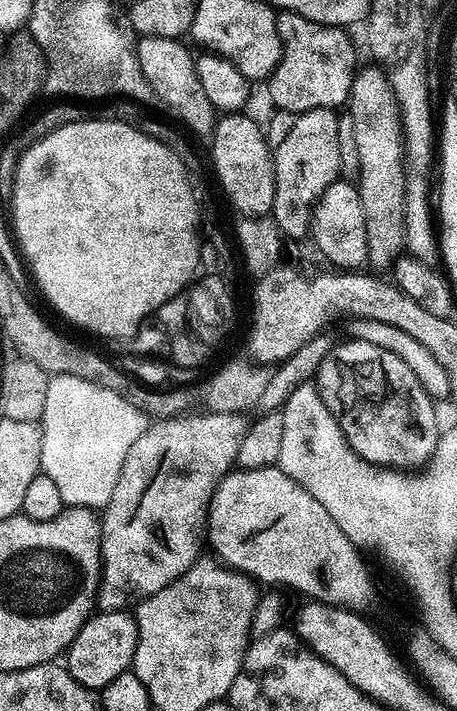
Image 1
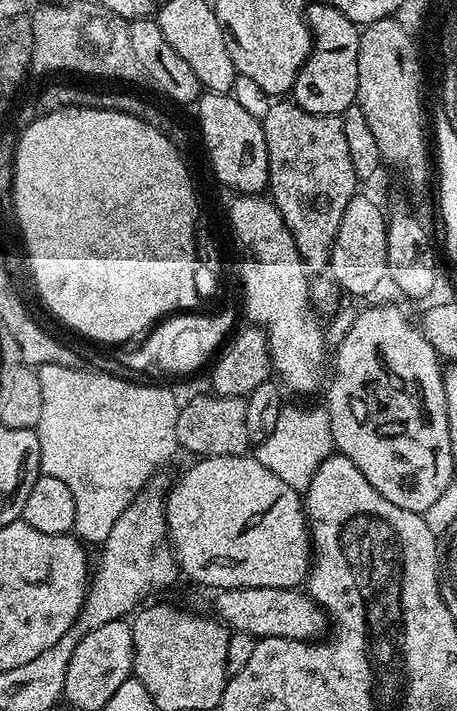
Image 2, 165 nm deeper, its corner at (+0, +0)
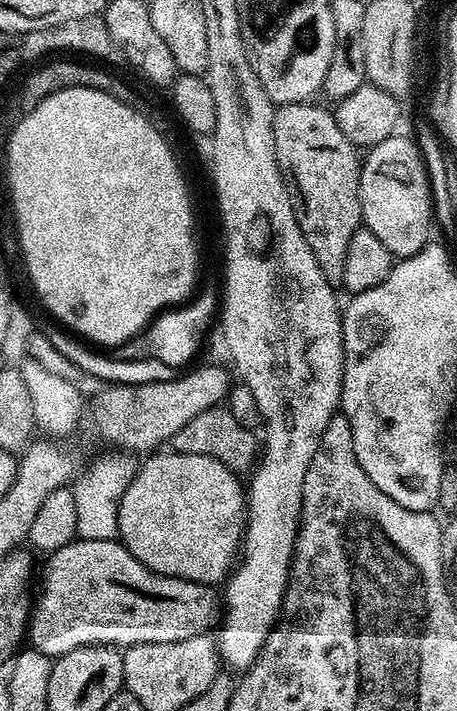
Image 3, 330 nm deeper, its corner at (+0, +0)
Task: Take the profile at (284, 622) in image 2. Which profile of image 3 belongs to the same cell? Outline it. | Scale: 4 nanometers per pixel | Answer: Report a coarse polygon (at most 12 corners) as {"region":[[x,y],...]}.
{"region":[[119,539],[45,560],[26,636],[51,658],[182,642],[215,587],[142,566]]}

